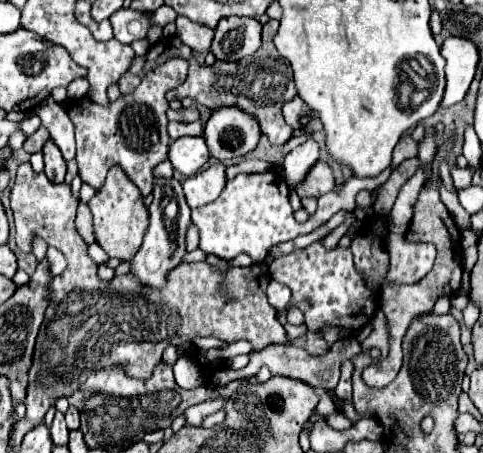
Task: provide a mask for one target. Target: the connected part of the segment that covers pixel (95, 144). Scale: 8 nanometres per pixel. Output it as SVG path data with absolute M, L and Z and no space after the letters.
M172 58L148 72L142 84L132 94L120 96L116 102L110 104L110 108L90 102L88 98L68 104L68 114L76 128L78 172L84 182L100 190L106 182L106 172L110 170L110 166L120 164L134 180L134 184L142 190L142 196L148 196L152 192L154 168L166 160L170 146L170 136L166 132L168 102L164 94L170 88L180 86L186 80L186 74L188 62L182 58Z

